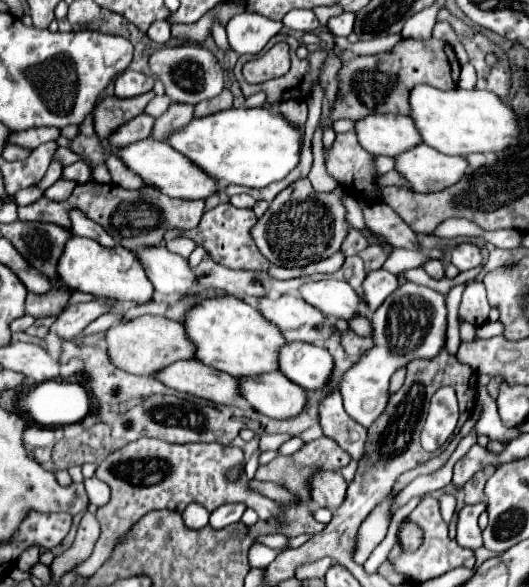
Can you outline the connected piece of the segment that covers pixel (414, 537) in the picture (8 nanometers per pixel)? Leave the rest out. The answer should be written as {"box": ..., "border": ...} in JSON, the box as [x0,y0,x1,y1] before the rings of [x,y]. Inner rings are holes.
{"box":[400,524,422,550],"border":[[[406,524],[400,530],[402,530],[400,532],[400,540],[402,540],[406,550],[416,550],[422,544],[422,530],[418,530],[418,526]]]}

